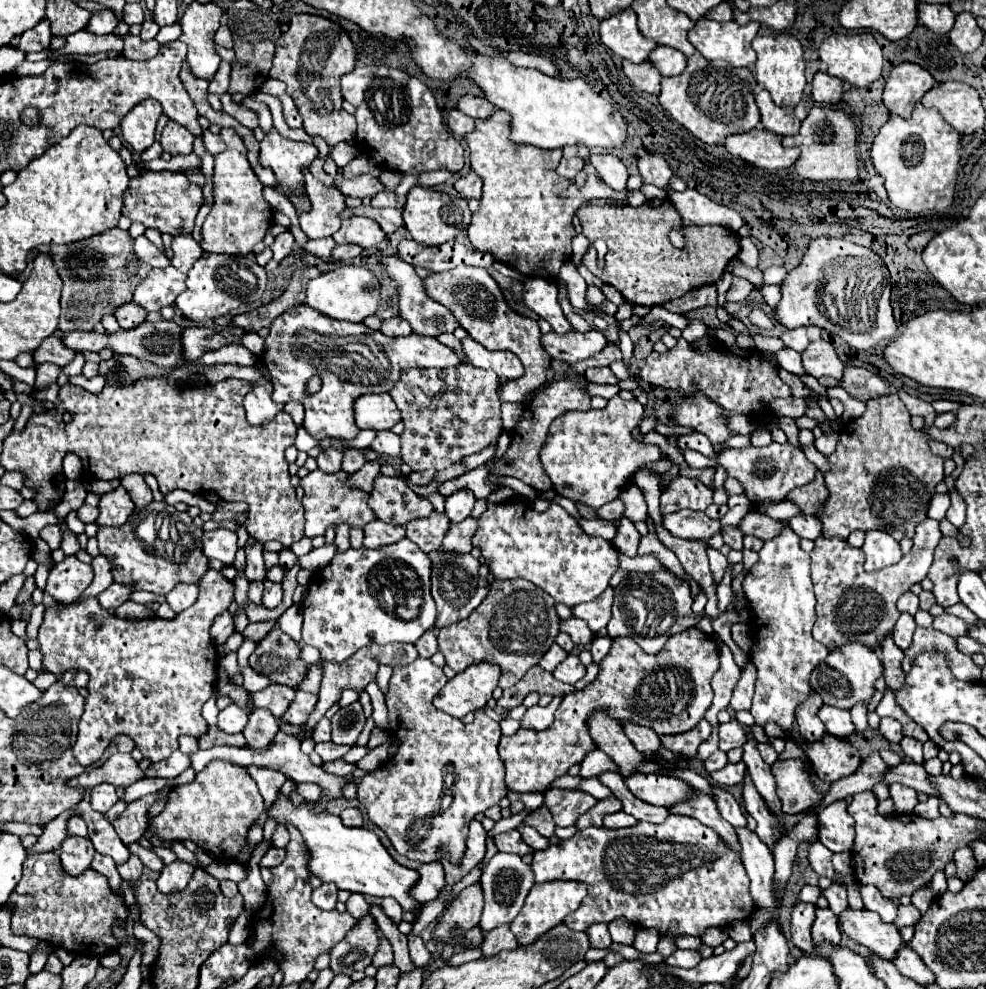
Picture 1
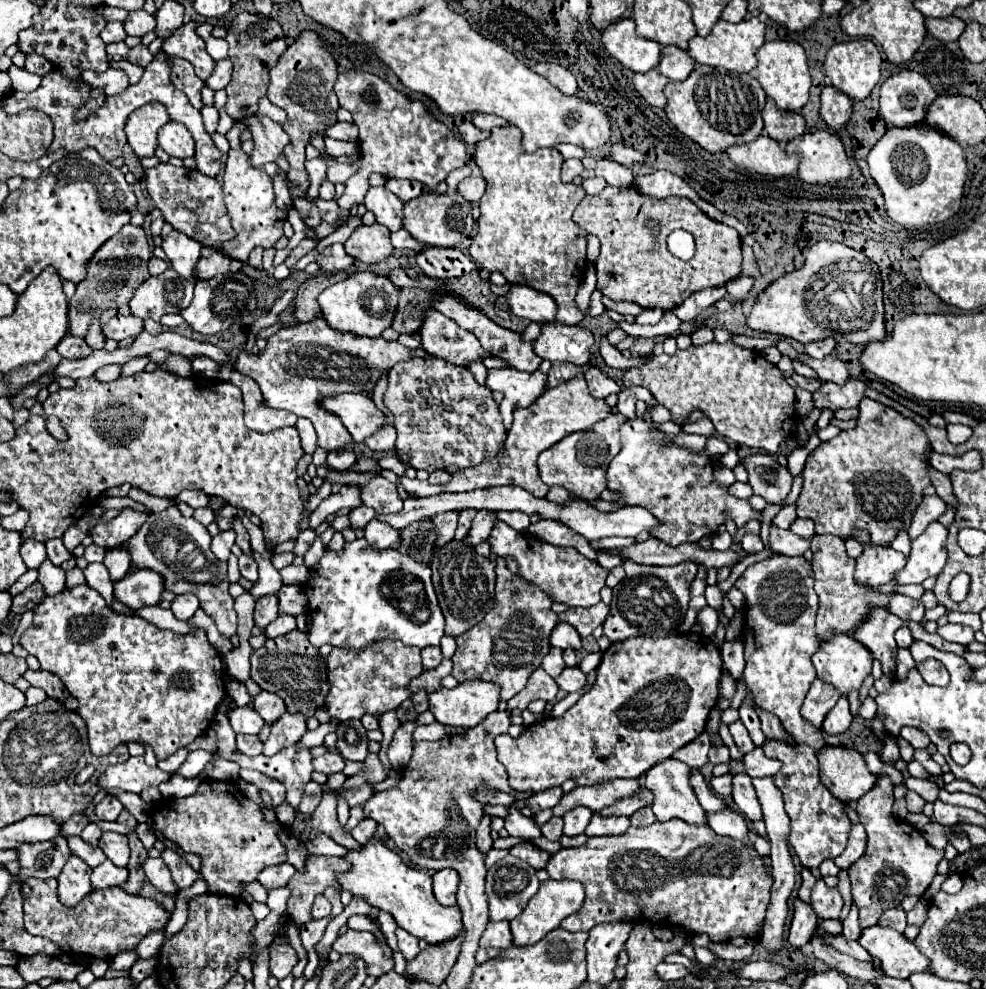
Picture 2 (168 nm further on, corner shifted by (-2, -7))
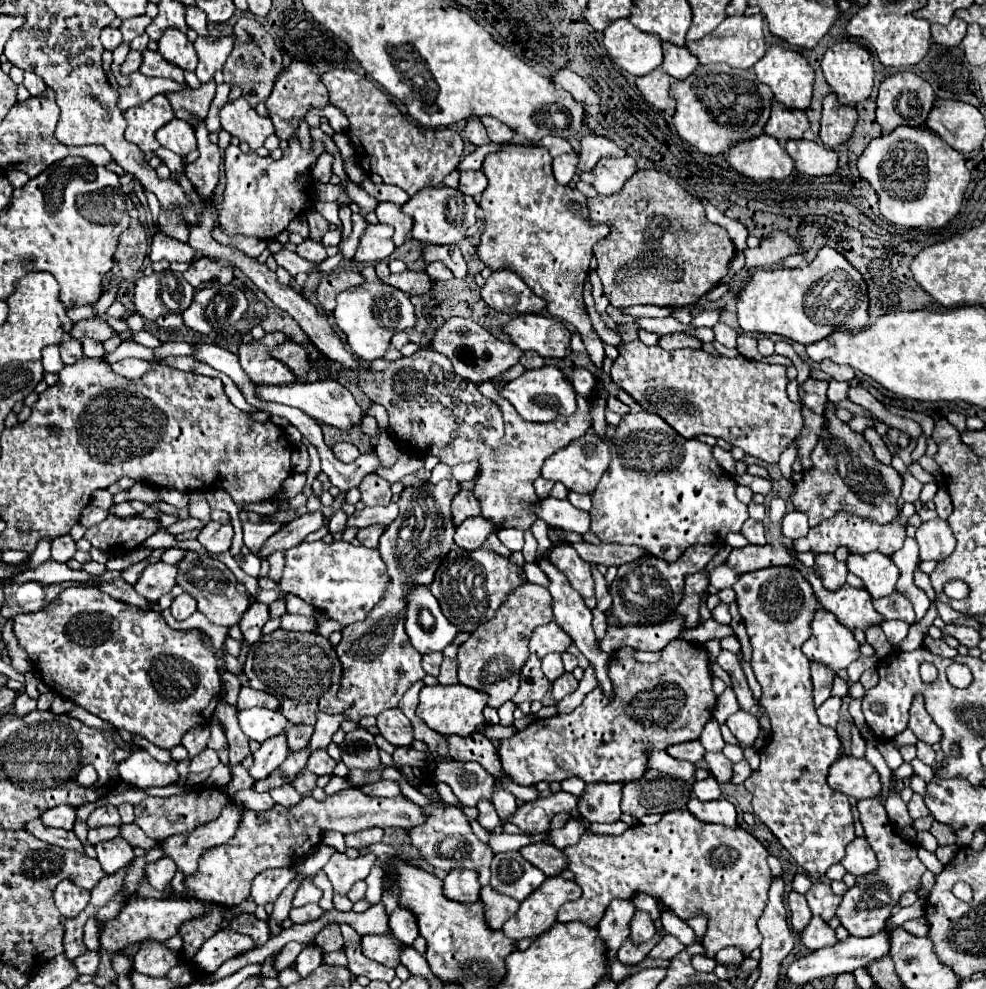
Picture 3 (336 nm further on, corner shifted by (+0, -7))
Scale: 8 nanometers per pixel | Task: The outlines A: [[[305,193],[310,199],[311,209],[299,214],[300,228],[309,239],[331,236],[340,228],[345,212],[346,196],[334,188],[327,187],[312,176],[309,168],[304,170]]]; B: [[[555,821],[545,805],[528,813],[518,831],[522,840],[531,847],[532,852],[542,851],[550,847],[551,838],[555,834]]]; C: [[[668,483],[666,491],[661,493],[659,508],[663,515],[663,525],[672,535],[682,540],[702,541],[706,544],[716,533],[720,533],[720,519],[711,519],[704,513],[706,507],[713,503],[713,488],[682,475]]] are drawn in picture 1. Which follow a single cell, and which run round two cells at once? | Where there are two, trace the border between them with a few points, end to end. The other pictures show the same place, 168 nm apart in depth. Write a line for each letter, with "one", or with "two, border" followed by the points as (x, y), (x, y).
A: one
B: two, border (522, 824), (532, 826), (547, 838)
C: two, border (703, 512), (701, 510), (681, 508), (663, 515)

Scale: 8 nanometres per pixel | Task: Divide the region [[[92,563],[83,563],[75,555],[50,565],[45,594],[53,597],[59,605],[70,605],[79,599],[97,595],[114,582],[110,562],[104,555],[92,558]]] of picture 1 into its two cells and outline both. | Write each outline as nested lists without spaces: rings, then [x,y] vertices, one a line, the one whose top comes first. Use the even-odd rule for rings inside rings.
[[[100,554],[92,558],[91,562],[94,578],[92,578],[92,582],[85,591],[81,593],[80,599],[97,598],[97,595],[108,589],[112,582],[114,582],[110,562],[104,555]]]
[[[75,555],[65,557],[50,568],[44,591],[62,606],[77,602],[94,578],[91,564],[79,561]]]

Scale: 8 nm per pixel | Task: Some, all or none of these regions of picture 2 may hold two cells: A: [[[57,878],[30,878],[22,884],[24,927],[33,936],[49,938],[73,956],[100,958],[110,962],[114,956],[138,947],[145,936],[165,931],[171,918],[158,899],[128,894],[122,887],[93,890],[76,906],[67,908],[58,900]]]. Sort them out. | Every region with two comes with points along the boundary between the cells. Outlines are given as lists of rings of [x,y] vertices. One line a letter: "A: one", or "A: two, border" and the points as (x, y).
A: one

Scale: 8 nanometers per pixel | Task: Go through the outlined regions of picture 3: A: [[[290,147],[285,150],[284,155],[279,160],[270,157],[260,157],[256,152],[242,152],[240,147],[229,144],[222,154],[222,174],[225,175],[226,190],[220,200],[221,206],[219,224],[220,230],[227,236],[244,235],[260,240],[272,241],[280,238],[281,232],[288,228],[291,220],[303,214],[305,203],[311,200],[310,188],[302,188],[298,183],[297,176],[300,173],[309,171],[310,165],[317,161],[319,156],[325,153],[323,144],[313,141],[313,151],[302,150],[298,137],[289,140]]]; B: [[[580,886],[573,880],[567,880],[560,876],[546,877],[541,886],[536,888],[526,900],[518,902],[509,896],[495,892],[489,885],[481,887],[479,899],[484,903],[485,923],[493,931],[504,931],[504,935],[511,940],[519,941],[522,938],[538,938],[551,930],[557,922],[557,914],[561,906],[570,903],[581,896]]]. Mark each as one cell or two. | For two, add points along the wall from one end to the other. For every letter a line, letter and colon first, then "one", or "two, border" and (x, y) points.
A: one
B: two, border (521, 902), (517, 910), (502, 925), (501, 930)

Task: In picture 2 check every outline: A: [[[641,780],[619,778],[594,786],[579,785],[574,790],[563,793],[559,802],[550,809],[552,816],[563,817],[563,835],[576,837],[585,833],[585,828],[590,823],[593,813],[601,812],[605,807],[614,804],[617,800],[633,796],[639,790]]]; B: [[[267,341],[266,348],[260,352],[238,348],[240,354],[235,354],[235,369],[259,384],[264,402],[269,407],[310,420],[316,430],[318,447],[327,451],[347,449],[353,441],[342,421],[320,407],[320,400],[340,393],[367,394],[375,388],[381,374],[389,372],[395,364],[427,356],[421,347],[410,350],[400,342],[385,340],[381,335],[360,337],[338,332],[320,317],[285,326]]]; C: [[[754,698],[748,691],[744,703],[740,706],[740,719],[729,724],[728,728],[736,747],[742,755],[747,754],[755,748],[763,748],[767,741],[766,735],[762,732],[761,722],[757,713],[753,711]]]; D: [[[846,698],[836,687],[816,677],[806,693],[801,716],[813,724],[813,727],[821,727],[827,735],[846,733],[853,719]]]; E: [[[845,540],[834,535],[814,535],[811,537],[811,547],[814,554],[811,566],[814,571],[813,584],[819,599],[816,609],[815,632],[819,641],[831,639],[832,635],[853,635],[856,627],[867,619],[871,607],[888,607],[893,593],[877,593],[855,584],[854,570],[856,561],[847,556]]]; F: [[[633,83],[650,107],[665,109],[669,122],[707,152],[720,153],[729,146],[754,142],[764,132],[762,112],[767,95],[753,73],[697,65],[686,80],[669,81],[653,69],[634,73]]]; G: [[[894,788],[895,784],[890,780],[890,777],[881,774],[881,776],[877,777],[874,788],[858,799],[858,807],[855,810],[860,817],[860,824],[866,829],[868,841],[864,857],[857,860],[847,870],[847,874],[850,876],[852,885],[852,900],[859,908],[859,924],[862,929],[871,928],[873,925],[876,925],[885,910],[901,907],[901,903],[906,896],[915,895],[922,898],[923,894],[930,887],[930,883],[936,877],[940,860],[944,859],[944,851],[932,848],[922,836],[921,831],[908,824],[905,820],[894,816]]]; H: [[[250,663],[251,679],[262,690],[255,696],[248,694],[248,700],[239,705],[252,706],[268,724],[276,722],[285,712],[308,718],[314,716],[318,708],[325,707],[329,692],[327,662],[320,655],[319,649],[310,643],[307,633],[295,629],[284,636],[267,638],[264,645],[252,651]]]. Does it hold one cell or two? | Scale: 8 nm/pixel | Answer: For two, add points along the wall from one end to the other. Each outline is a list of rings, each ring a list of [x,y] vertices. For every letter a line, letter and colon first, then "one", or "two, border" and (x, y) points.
A: two, border (593, 812), (588, 807), (578, 805), (570, 809), (563, 817)
B: one
C: two, border (740, 719), (748, 733), (755, 747)
D: two, border (841, 695), (823, 718), (821, 726)
E: one
F: two, border (668, 80), (663, 87), (663, 94), (666, 99), (665, 109)
G: one
H: two, border (262, 690), (266, 689), (275, 693), (284, 702), (287, 711)

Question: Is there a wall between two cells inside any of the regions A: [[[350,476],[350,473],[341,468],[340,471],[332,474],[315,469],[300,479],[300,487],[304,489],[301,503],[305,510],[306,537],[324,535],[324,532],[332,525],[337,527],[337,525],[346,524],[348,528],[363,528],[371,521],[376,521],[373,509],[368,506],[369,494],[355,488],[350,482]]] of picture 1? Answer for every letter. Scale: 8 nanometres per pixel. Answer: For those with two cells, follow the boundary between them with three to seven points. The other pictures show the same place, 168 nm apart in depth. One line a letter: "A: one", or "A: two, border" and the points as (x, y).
A: one

